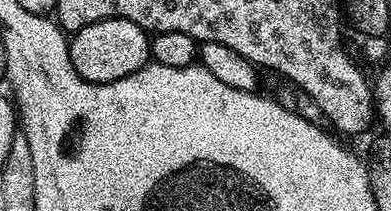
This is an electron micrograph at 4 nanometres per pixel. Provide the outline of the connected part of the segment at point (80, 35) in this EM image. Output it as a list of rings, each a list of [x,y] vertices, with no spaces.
[[[108,18],[87,24],[69,38],[69,55],[75,72],[88,82],[114,82],[139,72],[150,61],[150,35],[131,20]]]

